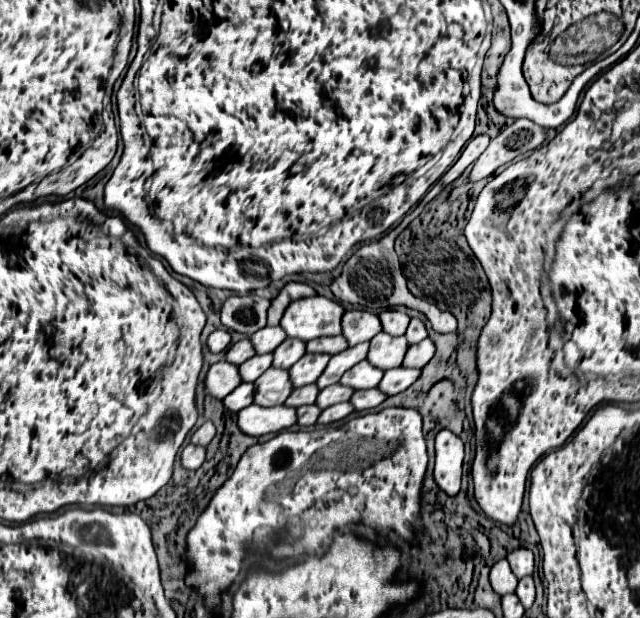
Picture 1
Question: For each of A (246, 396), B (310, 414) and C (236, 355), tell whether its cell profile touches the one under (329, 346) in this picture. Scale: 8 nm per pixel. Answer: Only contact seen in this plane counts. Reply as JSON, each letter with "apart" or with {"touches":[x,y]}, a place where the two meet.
{"A":"apart","B":"apart","C":"apart"}

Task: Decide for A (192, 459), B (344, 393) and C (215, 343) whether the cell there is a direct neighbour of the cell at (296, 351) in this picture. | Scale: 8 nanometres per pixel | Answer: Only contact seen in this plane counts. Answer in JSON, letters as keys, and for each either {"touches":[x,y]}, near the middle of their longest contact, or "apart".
{"A":"apart","B":"apart","C":"apart"}

